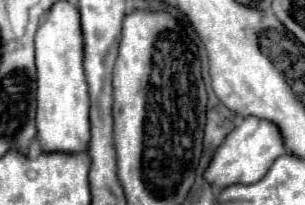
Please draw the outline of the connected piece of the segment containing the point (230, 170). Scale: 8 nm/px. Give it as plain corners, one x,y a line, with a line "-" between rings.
247,117
239,127
235,127
225,137
225,143
221,143
221,147
217,147
203,177
211,187
229,187
229,185
237,185
237,183
245,183
245,185
257,183
267,173
271,163
277,157
281,157
283,153
285,153
285,147
283,147
283,139
281,139
277,127
269,121
257,119
257,117

